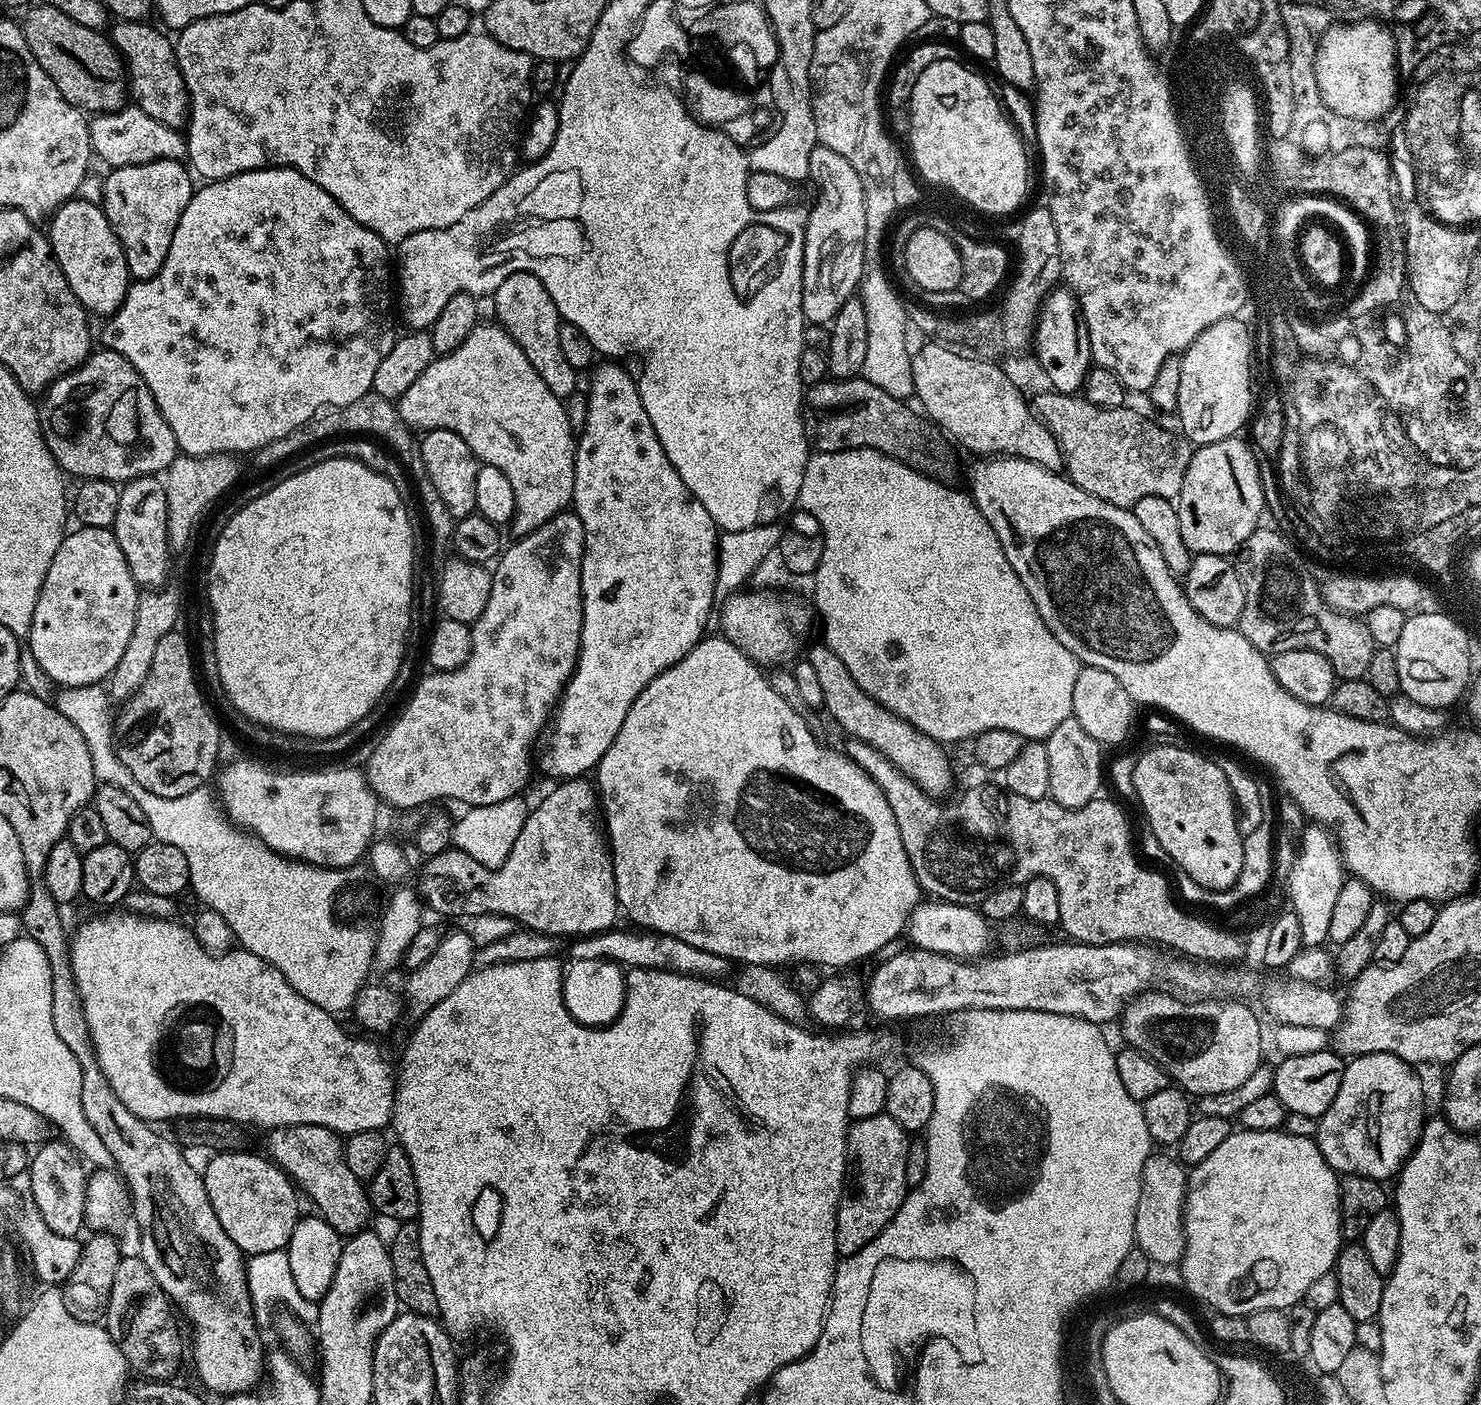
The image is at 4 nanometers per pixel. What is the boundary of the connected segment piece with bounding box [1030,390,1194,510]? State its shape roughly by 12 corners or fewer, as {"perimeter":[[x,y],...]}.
{"perimeter":[[1031,397],[1069,480],[1129,510],[1179,497],[1194,451],[1131,406]]}

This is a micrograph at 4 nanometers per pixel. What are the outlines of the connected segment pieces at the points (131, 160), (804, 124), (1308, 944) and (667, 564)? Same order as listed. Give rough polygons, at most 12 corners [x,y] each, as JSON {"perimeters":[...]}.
{"perimeters":[[[137,106],[91,117],[109,169],[183,161],[185,137]],[[790,68],[790,126],[736,143],[744,179],[809,177],[818,144],[809,70]],[[1305,827],[1286,875],[1301,945],[1321,947],[1346,879],[1333,833]],[[635,375],[586,388],[580,657],[538,768],[595,769],[694,650],[717,526]]]}

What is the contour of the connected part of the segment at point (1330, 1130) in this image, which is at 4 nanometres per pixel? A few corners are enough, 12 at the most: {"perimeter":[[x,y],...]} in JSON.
{"perimeter":[[1351,1057],[1318,1118],[1337,1174],[1387,1181],[1426,1123],[1417,1069]]}

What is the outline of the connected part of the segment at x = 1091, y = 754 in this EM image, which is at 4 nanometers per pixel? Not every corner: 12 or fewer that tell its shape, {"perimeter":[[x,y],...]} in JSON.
{"perimeter":[[1072,715],[1044,741],[1049,797],[1097,799],[1102,746]]}

